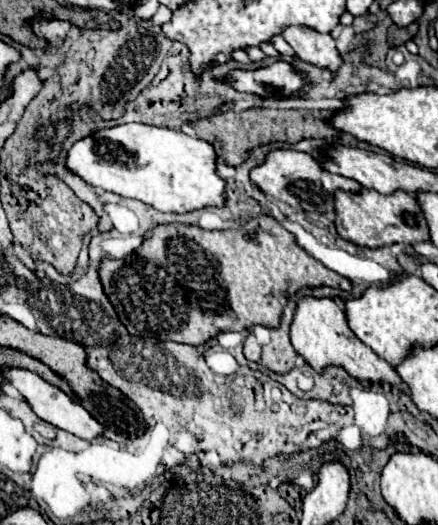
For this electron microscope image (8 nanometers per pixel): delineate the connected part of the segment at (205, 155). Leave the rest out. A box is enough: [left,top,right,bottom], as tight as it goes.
[66,123,226,213]

